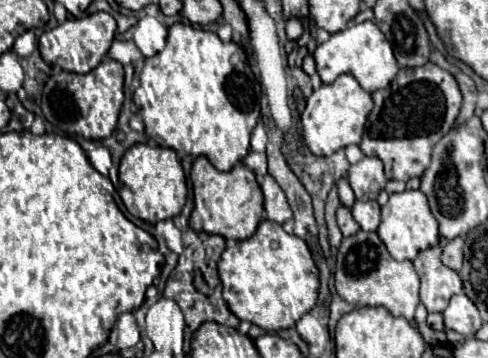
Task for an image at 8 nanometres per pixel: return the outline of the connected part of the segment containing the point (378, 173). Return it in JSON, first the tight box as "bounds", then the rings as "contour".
{"bounds":[348,156,388,202],"contour":[[[364,156],[360,162],[348,168],[348,182],[354,190],[356,200],[366,202],[366,200],[376,200],[388,180],[384,176],[380,158]]]}

